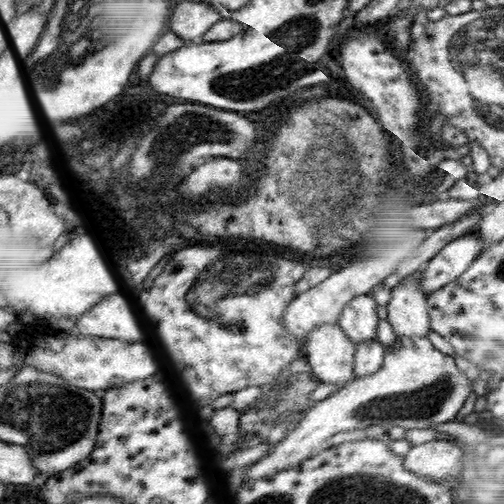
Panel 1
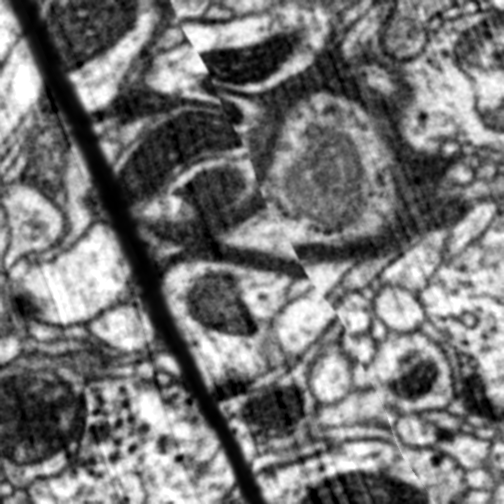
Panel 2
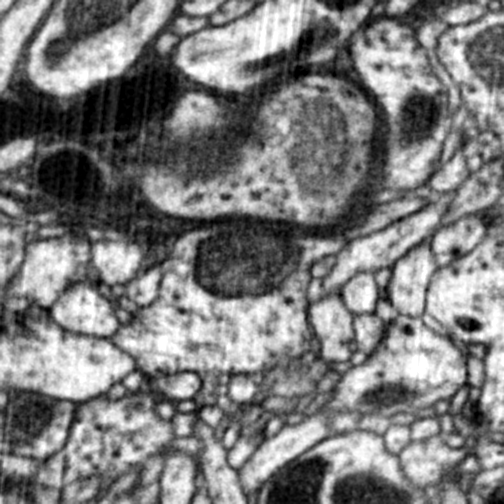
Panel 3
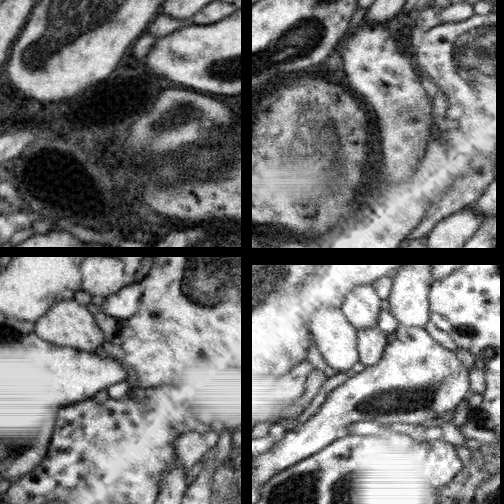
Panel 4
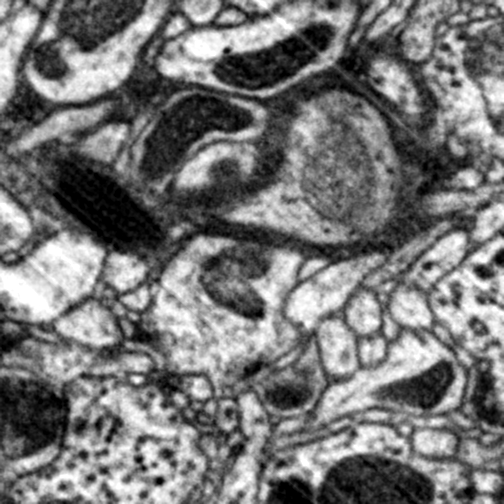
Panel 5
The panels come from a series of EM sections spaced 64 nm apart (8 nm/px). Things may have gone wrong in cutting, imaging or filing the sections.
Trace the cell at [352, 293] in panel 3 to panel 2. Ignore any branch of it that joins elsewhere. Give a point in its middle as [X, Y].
[352, 314]

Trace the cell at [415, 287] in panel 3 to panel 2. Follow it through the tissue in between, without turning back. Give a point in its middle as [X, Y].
[398, 309]

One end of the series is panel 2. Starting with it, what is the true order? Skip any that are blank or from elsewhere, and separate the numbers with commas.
2, 5, 1, 4, 3

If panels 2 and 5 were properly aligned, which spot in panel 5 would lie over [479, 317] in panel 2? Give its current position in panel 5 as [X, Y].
[490, 324]

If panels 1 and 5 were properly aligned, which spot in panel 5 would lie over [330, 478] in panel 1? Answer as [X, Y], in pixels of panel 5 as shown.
[343, 460]

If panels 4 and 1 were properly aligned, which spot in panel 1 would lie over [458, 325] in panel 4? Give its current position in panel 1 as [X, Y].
[458, 330]

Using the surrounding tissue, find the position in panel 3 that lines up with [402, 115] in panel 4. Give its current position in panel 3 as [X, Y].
[415, 115]

